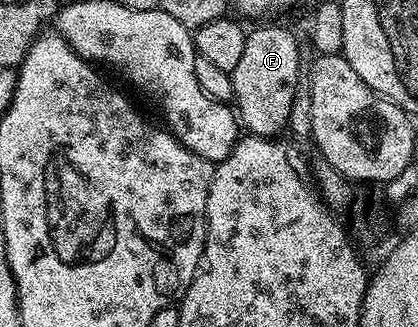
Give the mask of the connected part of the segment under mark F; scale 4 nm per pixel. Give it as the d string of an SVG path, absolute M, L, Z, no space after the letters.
M259 24L259 26L254 31L253 29L248 33L247 39L245 40L245 48L241 51L241 60L237 64L237 68L230 70L231 79L233 80L233 92L235 93L233 99L234 109L237 111L237 117L244 127L247 126L252 135L261 138L270 138L272 136L282 135L282 130L286 131L288 129L289 123L291 121L291 109L293 108L293 100L295 99L295 90L299 87L301 81L301 75L299 75L299 42L295 39L295 34L291 30L286 30L283 26L263 26L267 24Z

